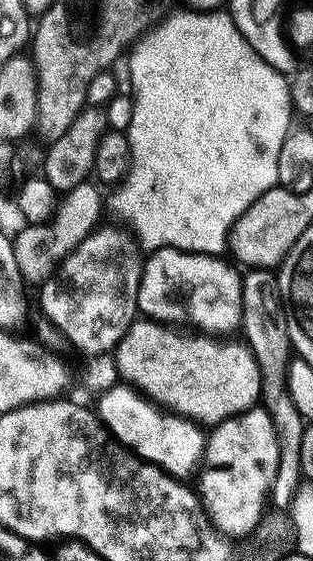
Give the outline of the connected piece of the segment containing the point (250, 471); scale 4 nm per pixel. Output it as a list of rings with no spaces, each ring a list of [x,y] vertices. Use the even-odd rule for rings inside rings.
[[[252,407],[210,430],[205,457],[216,465],[199,483],[203,508],[216,529],[230,538],[246,538],[263,518],[278,469],[278,435],[263,407]]]

